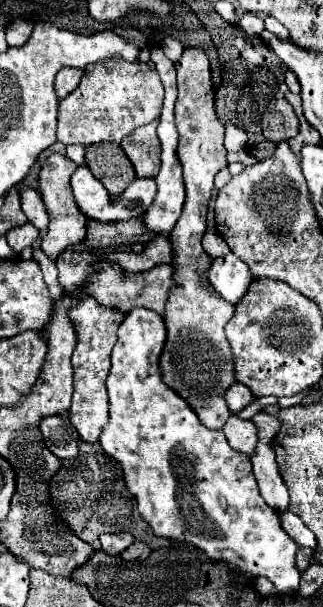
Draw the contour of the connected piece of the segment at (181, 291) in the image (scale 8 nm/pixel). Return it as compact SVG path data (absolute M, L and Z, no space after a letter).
M184 49L176 61L178 73L178 99L176 99L176 129L180 135L176 155L184 169L186 201L178 223L170 233L170 241L176 253L176 287L172 289L166 303L166 329L168 341L162 353L164 383L176 389L190 407L196 411L200 421L208 429L222 429L230 417L224 401L224 391L234 383L232 377L232 353L224 337L224 325L232 319L234 305L228 305L218 295L202 289L200 277L206 277L212 259L202 249L202 235L206 229L206 205L214 187L214 175L228 165L224 147L224 125L218 121L214 111L214 87L210 79L210 63L202 49Z

